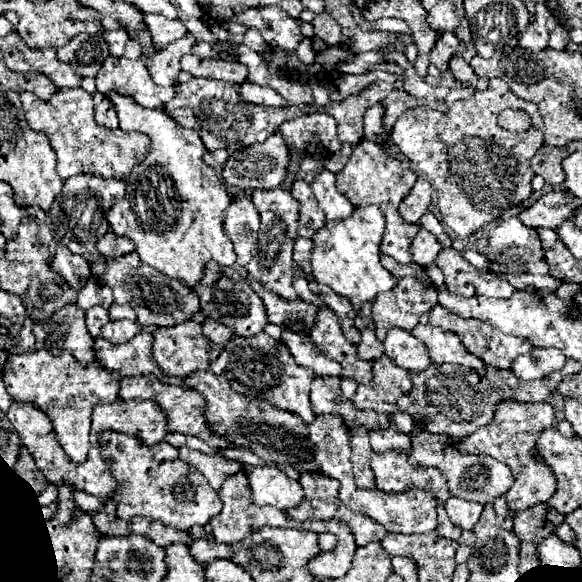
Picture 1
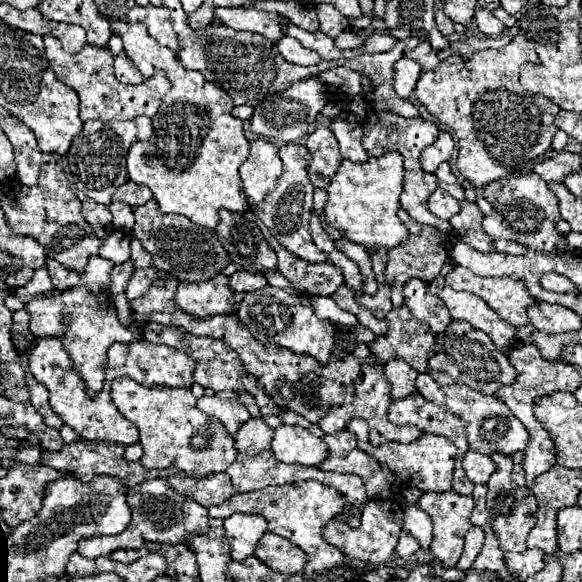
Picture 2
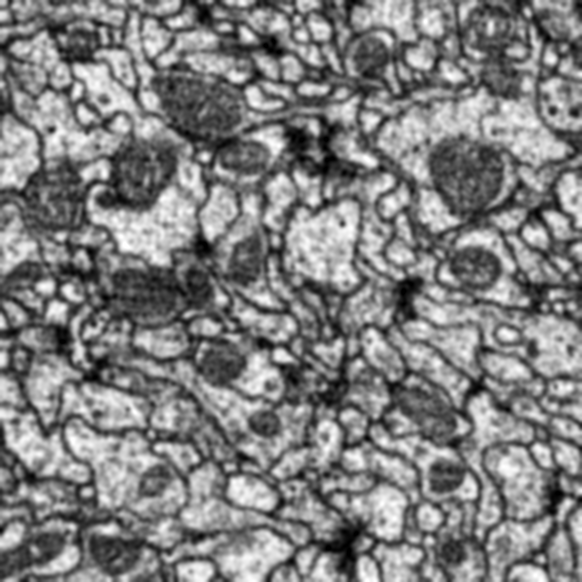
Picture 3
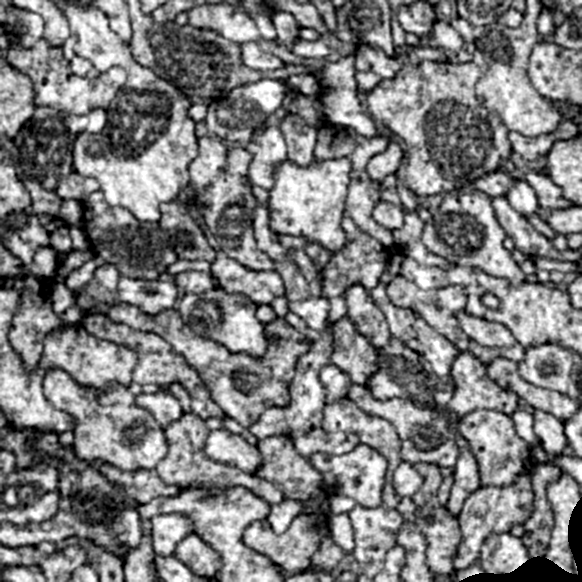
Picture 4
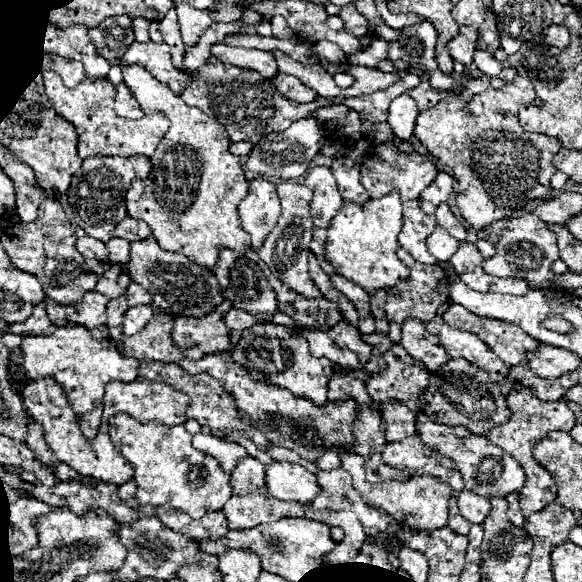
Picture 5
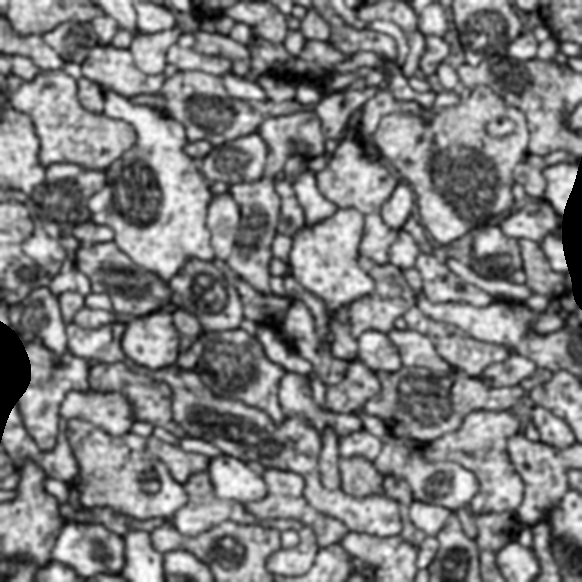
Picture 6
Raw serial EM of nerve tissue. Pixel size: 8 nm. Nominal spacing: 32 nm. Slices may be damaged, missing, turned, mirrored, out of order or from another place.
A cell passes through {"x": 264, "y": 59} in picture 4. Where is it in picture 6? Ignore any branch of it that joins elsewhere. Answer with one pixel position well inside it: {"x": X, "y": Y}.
{"x": 243, "y": 90}

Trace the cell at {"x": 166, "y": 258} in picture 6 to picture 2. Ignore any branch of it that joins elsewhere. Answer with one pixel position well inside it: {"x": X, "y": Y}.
{"x": 192, "y": 164}

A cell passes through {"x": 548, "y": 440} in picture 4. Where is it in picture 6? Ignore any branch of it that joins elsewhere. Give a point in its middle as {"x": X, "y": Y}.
{"x": 553, "y": 431}

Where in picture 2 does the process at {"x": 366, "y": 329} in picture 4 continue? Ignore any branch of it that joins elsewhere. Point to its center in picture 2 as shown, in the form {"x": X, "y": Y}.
{"x": 424, "y": 306}

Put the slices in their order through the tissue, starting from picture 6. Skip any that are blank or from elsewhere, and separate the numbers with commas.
6, 1, 5, 2, 3, 4

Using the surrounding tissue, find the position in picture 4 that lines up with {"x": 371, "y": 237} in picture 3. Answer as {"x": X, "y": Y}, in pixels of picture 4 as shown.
{"x": 360, "y": 198}

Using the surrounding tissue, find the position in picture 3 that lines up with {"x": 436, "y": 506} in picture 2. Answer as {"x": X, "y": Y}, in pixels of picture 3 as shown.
{"x": 385, "y": 555}

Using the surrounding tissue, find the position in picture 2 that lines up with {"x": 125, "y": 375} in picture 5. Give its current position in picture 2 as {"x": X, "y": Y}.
{"x": 128, "y": 338}

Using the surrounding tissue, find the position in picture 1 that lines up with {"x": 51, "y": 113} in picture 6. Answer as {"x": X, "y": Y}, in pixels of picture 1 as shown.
{"x": 66, "y": 127}

